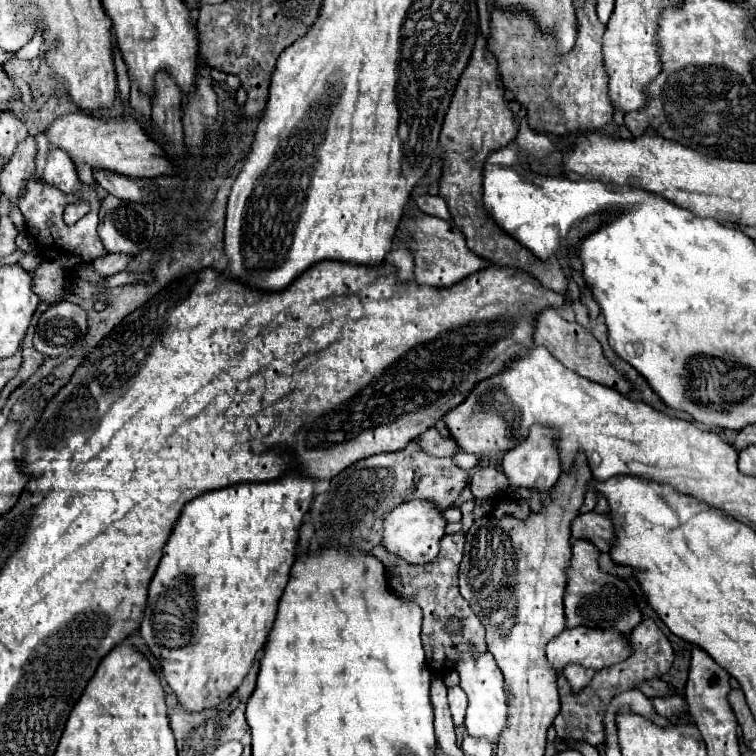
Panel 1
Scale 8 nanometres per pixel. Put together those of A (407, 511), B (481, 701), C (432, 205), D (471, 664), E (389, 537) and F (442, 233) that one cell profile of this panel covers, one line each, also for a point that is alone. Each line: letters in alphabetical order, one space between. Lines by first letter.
A E
B D
C
F

